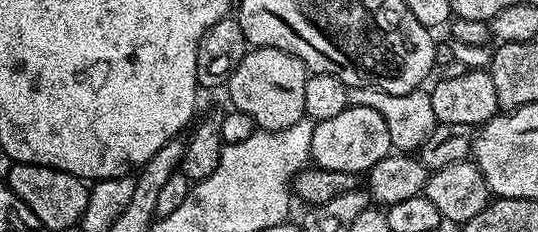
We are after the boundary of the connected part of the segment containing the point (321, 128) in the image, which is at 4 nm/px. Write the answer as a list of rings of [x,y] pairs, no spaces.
[[[349,106],[343,112],[339,112],[339,116],[331,116],[331,120],[323,120],[313,127],[312,161],[322,170],[338,170],[360,175],[362,172],[368,172],[392,150],[393,145],[387,124],[375,108]]]

